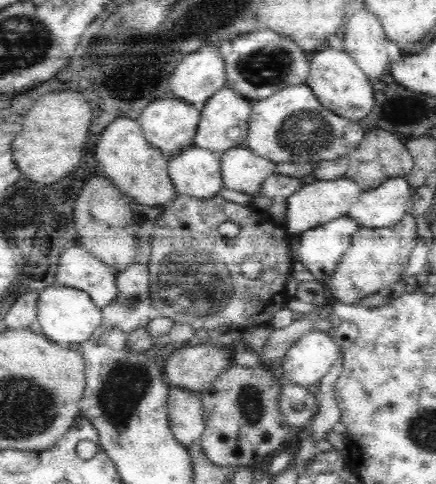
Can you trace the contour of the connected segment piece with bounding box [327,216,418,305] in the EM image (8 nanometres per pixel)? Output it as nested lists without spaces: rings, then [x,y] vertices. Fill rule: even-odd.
[[[404,216],[390,227],[361,227],[351,238],[350,248],[342,256],[336,271],[327,281],[335,302],[356,304],[360,299],[398,282],[405,273],[409,259],[417,246],[417,226],[414,216]]]

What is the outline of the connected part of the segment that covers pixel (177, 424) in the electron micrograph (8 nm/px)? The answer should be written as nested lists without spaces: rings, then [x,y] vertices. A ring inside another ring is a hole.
[[[170,385],[168,412],[170,430],[180,444],[189,447],[200,441],[205,420],[198,392]]]

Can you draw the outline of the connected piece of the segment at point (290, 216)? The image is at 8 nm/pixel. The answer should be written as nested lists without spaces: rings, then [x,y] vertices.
[[[346,176],[336,177],[332,180],[316,180],[313,184],[303,185],[294,195],[291,195],[288,199],[284,199],[288,203],[287,220],[284,228],[290,235],[289,246],[290,240],[296,235],[300,236],[306,230],[311,230],[319,225],[325,225],[336,218],[348,215],[352,204],[360,199],[363,192],[363,189],[356,182],[353,182],[351,178]]]

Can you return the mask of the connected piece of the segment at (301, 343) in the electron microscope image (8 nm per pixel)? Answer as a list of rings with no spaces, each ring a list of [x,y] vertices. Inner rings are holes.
[[[313,329],[304,334],[282,358],[282,378],[283,382],[300,385],[309,388],[312,384],[318,386],[320,379],[326,375],[331,366],[338,360],[339,344],[333,340],[329,332]]]

